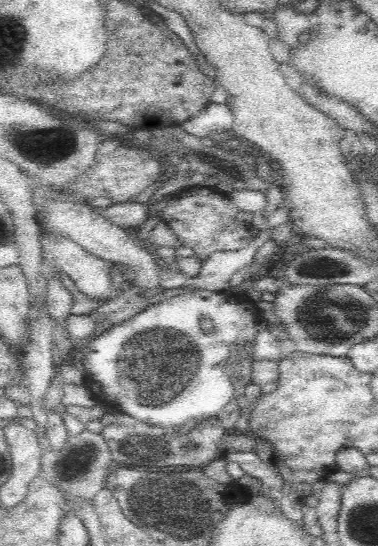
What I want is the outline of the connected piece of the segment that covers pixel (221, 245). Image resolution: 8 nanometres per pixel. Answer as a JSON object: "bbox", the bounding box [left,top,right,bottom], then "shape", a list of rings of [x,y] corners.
{"bbox":[159,185,253,260],"shape":[[[194,185],[184,187],[170,196],[165,207],[159,208],[161,220],[176,233],[182,245],[194,250],[194,255],[200,260],[206,260],[213,252],[228,252],[248,246],[253,239],[250,234],[250,225],[236,220],[236,215],[241,210],[217,188]]]}

